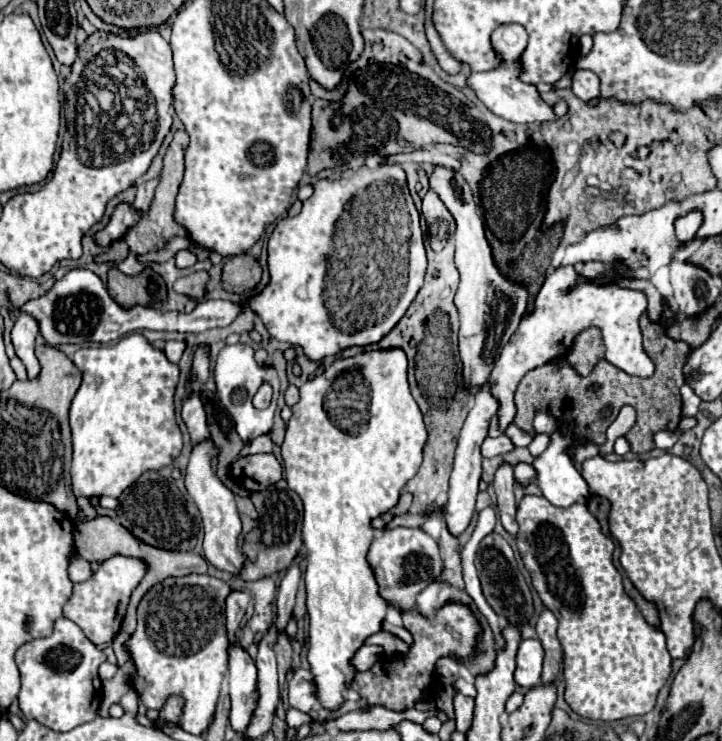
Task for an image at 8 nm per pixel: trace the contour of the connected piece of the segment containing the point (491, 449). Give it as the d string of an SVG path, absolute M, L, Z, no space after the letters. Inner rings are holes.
M500 435L500 437L488 437L482 445L482 455L484 457L496 457L496 455L502 455L502 453L508 453L512 451L514 445L512 441L506 437L506 435Z

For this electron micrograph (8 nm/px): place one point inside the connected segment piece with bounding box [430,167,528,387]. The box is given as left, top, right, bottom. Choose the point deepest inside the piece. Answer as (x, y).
(490, 306)

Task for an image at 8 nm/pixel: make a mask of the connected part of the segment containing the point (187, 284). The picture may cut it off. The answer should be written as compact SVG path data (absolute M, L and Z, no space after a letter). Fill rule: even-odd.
M198 271L198 273L192 273L192 275L186 275L186 277L180 277L172 289L176 293L184 293L188 297L196 297L200 299L204 295L204 285L206 285L206 279L208 279L208 273L206 271Z

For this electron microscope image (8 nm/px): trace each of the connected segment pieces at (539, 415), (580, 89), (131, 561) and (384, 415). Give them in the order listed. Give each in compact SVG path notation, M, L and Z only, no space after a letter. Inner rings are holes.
M536 412L534 427L535 427L535 432L537 434L540 433L551 434L557 429L558 424L557 421L548 413Z
M578 69L574 73L574 79L572 79L572 91L584 99L584 101L590 101L594 97L600 95L600 81L596 79L596 75L592 71L582 71Z
M114 555L106 561L102 561L98 565L98 569L90 575L90 579L86 579L82 583L74 583L72 597L64 605L64 617L72 619L78 627L82 627L82 631L94 645L110 643L114 639L114 635L120 631L132 591L140 585L146 571L148 571L148 565L136 557ZM118 607L120 607L120 621L118 621Z
M390 347L390 349L378 349L378 351L364 351L360 355L354 355L354 357L346 357L346 359L336 359L322 375L314 377L312 381L304 383L300 387L300 401L292 407L292 419L288 421L288 429L286 429L286 439L282 443L282 459L284 459L284 473L286 473L286 483L292 491L296 491L304 503L304 521L302 521L302 541L303 547L307 554L307 565L306 573L304 573L304 579L306 579L306 609L308 609L308 621L310 621L310 627L308 627L308 663L310 663L310 673L312 673L312 683L316 687L316 699L318 703L326 709L326 711L336 711L342 703L344 703L344 697L342 697L342 691L350 685L350 681L354 679L356 675L356 669L354 665L350 663L354 653L364 645L364 641L382 631L382 621L386 617L386 609L388 609L388 603L384 603L384 599L380 599L378 595L378 583L376 583L376 577L372 575L372 569L368 567L368 561L366 561L366 553L368 553L368 547L374 539L374 531L370 527L370 521L372 517L380 517L382 513L386 513L388 509L392 509L396 503L398 503L398 497L400 497L400 489L416 475L418 467L422 465L422 447L426 443L426 427L424 427L424 421L422 421L422 413L414 401L414 397L410 395L410 387L408 387L408 377L406 377L406 369L408 369L408 361L406 361L406 353L400 349L400 347ZM334 381L340 381L342 385L348 385L354 383L354 393L356 393L356 403L358 403L358 409L356 411L368 411L368 419L364 423L364 427L360 427L358 435L350 435L346 431L342 431L340 427L336 427L330 419L328 419L328 413L324 411L324 395L326 391L330 389L330 385Z

